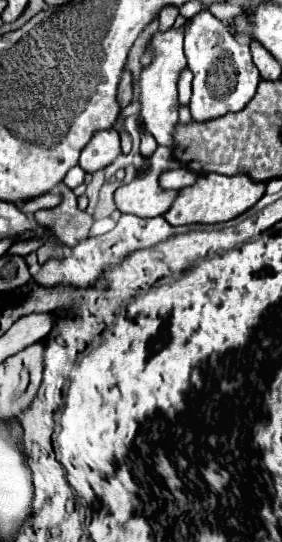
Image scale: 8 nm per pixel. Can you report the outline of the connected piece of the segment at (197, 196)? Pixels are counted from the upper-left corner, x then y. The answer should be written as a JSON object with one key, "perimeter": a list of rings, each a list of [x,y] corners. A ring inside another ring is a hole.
{"perimeter":[[[200,174],[196,184],[178,192],[172,208],[164,214],[170,224],[214,224],[226,222],[254,206],[266,192],[266,184],[256,184],[256,180],[248,180],[248,176],[224,176],[224,174]]]}

